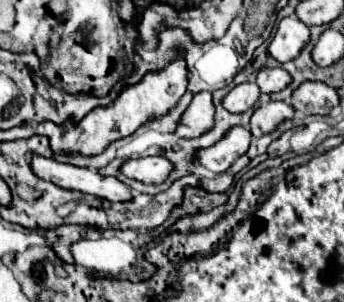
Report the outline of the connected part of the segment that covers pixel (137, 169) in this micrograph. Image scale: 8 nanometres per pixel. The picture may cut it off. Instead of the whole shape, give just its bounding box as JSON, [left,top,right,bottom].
[121,157,173,183]

